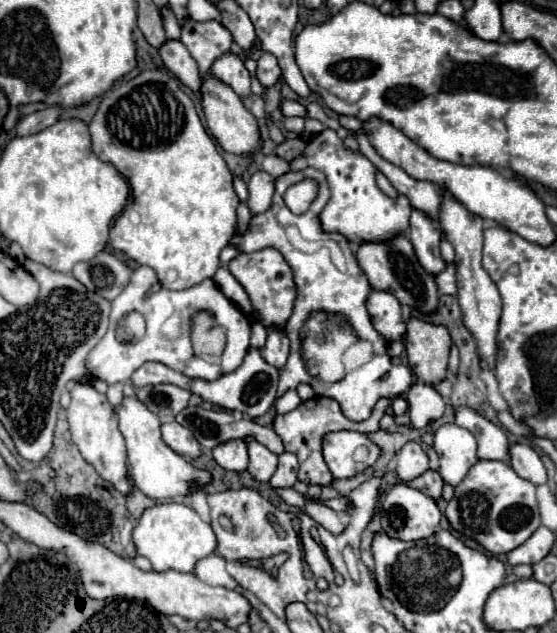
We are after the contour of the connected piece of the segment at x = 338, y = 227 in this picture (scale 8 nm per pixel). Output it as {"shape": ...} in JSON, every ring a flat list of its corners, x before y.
{"shape":[[325,129,319,135,307,141,307,149,303,155,291,161,291,169,299,171,305,167,319,169,327,175,327,183,331,189,331,199,323,213,319,215,321,227,325,231,339,231,347,239,355,237,371,237,385,241,397,233,401,233,409,225,411,205,409,199,399,195,395,201,387,197,375,183,375,165,361,153,349,151,335,131]]}

